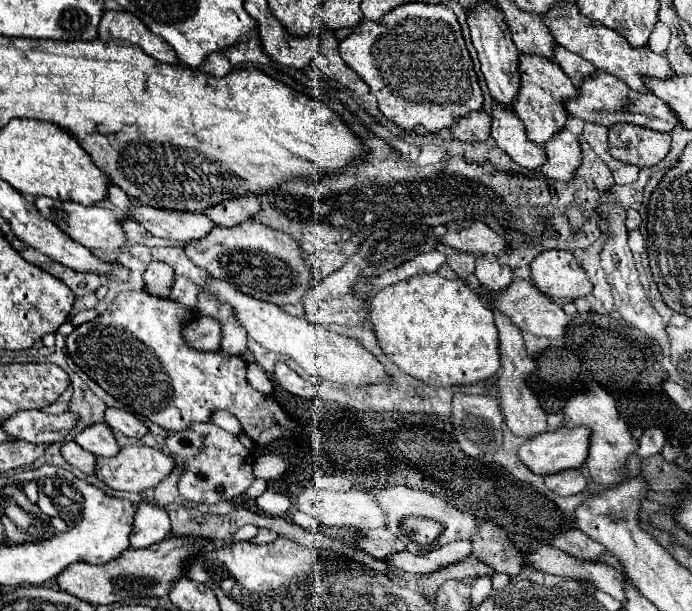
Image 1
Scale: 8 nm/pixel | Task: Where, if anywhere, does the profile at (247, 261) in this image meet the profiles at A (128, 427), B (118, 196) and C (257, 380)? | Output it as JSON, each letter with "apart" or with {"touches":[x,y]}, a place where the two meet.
{"A":"apart","B":"apart","C":"apart"}

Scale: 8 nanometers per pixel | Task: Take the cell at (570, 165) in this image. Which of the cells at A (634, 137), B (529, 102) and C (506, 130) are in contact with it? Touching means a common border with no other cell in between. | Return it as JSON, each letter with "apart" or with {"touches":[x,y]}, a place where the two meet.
{"A":"apart","B":{"touches":[553,136]},"C":{"touches":[545,158]}}

